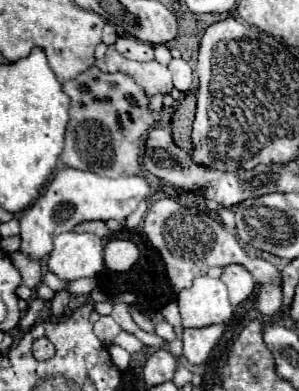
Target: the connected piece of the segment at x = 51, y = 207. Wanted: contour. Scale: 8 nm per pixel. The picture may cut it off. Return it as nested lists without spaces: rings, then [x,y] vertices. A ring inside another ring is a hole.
[[[62,168],[48,182],[40,198],[24,210],[20,218],[20,236],[22,246],[20,252],[32,258],[44,258],[52,252],[52,238],[62,232],[70,232],[76,224],[86,220],[118,220],[124,222],[128,214],[132,214],[140,202],[140,198],[148,198],[152,194],[152,186],[144,176],[128,176],[128,178],[100,178],[94,172],[84,172],[76,168]]]

